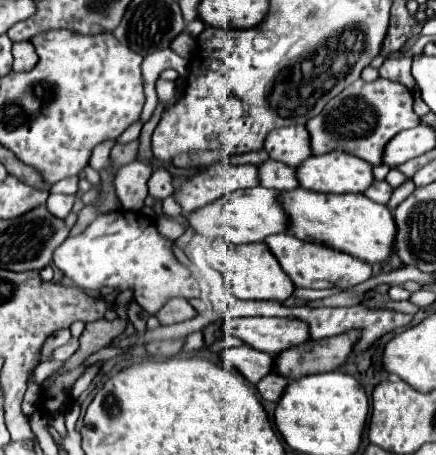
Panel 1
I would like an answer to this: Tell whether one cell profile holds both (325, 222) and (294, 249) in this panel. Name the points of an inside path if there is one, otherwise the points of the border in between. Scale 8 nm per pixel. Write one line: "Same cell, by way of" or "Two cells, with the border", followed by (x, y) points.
Two cells, with the border (289, 233), (292, 233), (292, 236), (295, 236), (297, 239), (314, 241), (328, 248), (355, 256), (358, 260), (363, 260), (372, 267)

